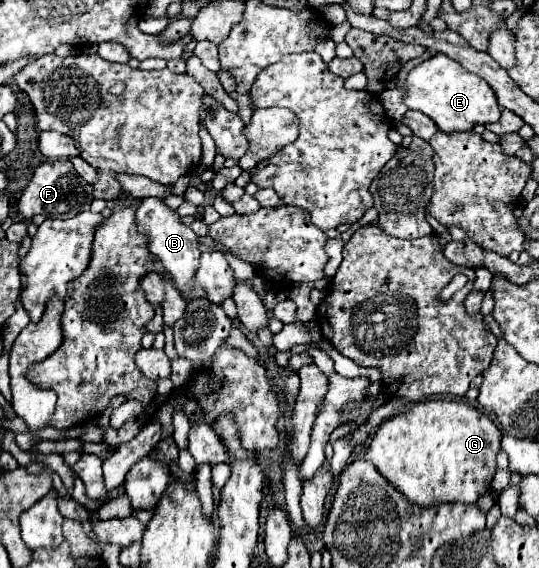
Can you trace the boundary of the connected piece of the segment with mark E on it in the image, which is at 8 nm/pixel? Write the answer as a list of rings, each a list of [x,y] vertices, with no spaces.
[[[436,53],[434,57],[416,65],[406,77],[406,91],[408,95],[404,97],[404,105],[408,109],[426,113],[438,125],[438,129],[446,133],[470,131],[478,123],[488,125],[500,117],[500,107],[490,85],[444,53]]]

